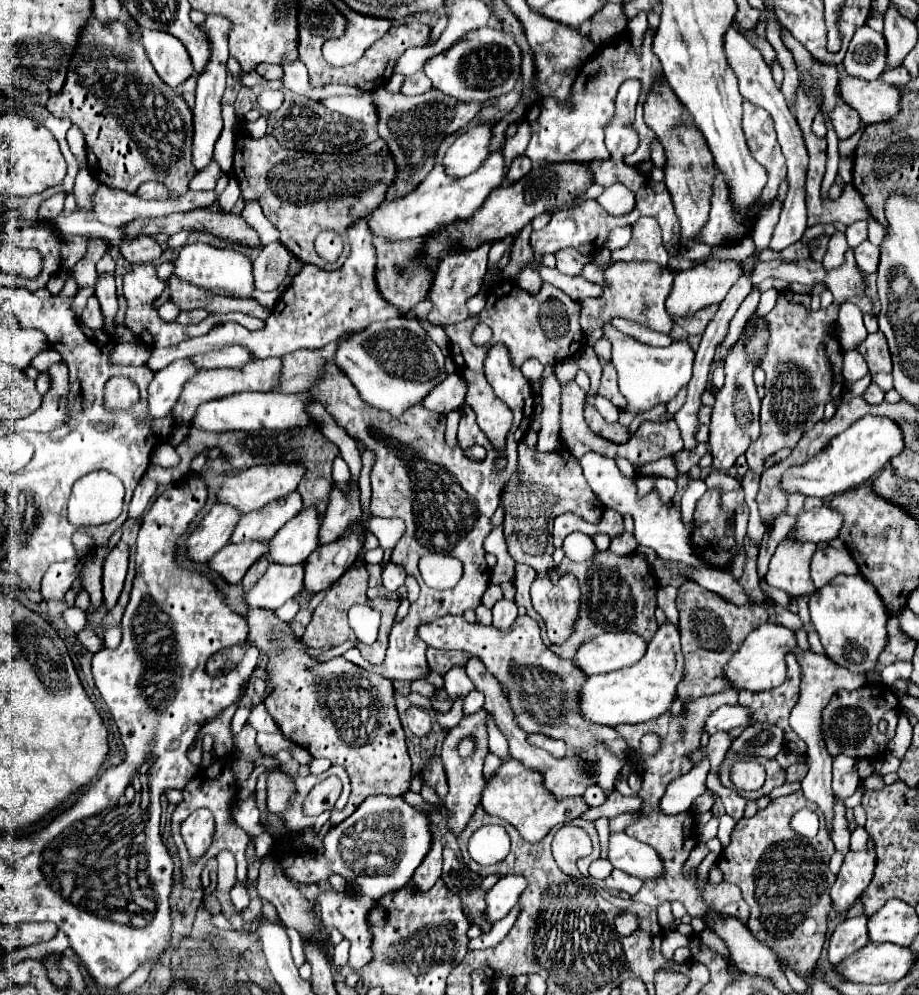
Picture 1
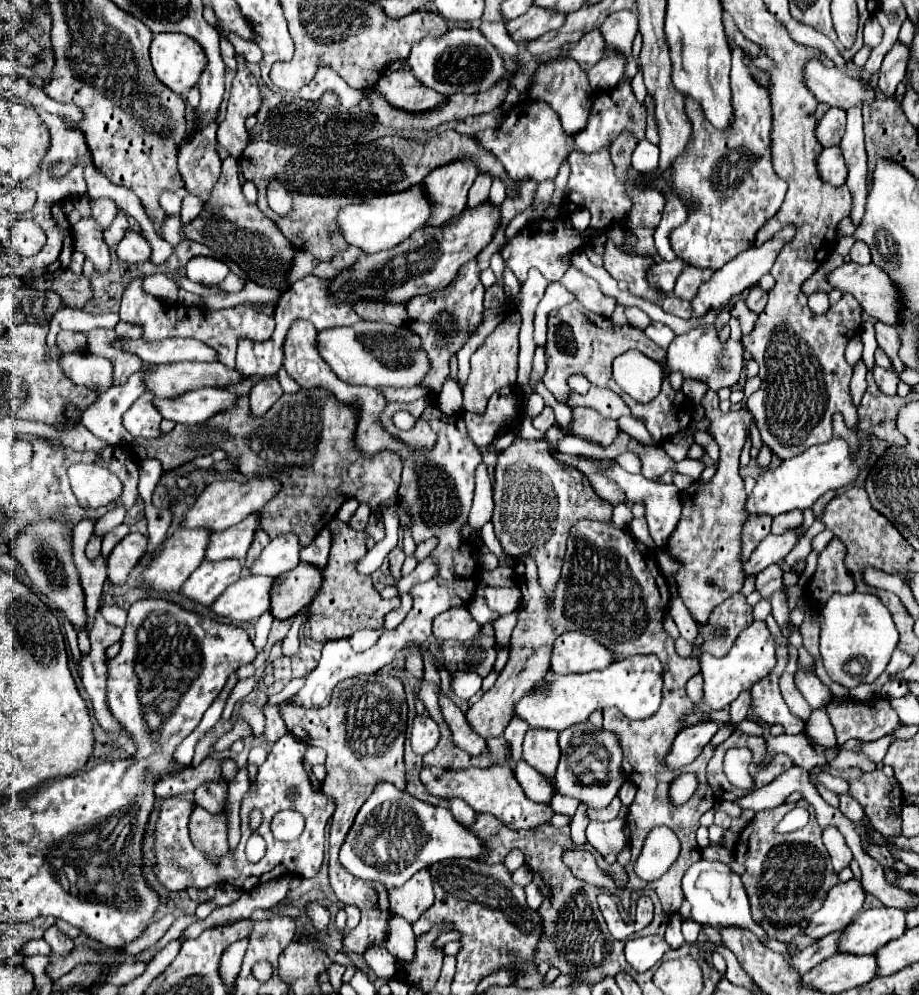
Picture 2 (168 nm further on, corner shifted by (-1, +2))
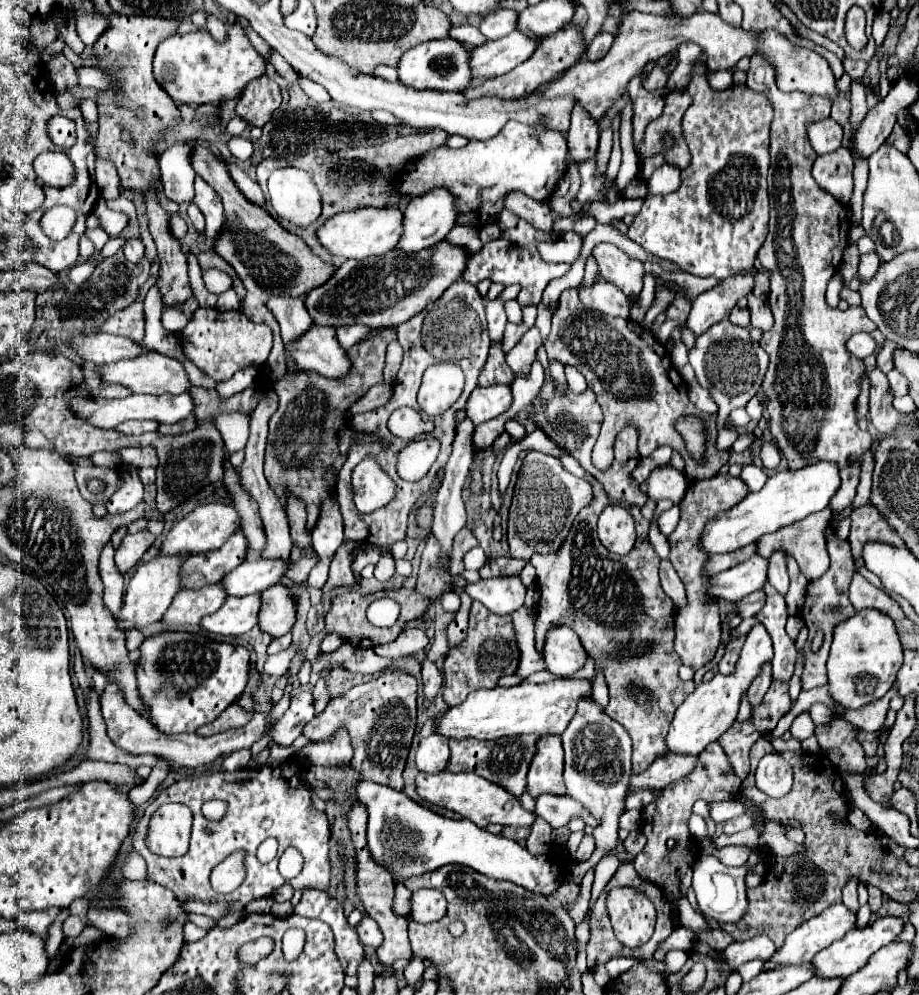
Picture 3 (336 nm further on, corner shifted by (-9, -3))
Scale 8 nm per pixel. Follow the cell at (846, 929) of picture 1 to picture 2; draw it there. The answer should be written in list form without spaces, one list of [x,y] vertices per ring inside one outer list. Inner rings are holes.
[[[836,931],[836,933],[826,935],[820,941],[816,941],[814,945],[806,947],[802,953],[798,953],[798,955],[792,957],[792,967],[796,967],[798,973],[808,973],[820,961],[824,961],[824,959],[832,957],[834,953],[838,953],[838,943],[840,943],[842,935],[844,935],[844,931]]]

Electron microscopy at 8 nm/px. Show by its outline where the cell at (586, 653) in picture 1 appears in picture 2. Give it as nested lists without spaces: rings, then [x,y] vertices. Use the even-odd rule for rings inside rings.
[[[572,631],[558,637],[552,653],[552,671],[566,673],[588,673],[594,669],[604,669],[614,663],[614,653],[598,643],[594,637]]]

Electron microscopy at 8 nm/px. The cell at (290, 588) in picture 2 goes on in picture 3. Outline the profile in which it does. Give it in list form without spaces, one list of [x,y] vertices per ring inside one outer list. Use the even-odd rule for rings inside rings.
[[[274,584],[260,592],[258,626],[264,634],[278,638],[286,634],[296,622],[296,604],[288,594],[288,588]]]

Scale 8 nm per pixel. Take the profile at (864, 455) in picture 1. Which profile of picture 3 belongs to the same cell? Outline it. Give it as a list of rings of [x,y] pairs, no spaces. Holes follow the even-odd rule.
[[[816,462],[802,470],[776,470],[768,476],[768,482],[758,492],[748,492],[736,506],[718,512],[706,522],[700,536],[700,550],[706,556],[716,556],[724,552],[734,552],[746,544],[756,542],[762,534],[776,532],[788,524],[804,520],[806,516],[824,510],[840,486],[838,466],[834,462]]]

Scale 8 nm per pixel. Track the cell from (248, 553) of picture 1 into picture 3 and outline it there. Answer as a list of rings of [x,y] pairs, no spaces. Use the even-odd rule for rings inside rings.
[[[222,584],[204,586],[202,590],[180,590],[166,614],[162,616],[162,622],[166,628],[176,628],[182,624],[200,624],[200,620],[206,614],[216,612],[222,602],[226,600],[226,592],[222,590]]]

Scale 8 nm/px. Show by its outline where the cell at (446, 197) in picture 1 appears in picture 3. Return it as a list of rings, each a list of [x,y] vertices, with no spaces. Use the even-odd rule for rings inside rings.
[[[358,208],[350,212],[340,212],[326,220],[318,230],[316,238],[332,256],[336,258],[352,258],[362,260],[368,256],[386,254],[398,242],[398,234],[402,234],[402,210],[392,208]]]

